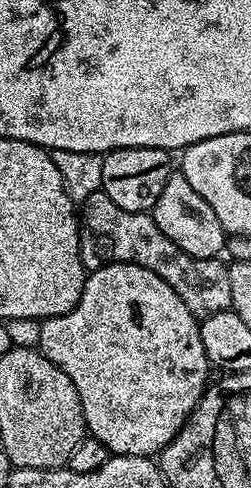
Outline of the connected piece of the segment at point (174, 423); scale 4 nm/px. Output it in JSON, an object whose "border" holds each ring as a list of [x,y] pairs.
{"border":[[[120,263],[119,265],[105,265],[93,270],[86,278],[76,307],[59,317],[45,318],[41,324],[37,348],[49,361],[56,363],[56,367],[60,367],[60,371],[64,371],[64,375],[68,375],[68,379],[72,379],[72,387],[76,387],[76,395],[80,395],[87,434],[100,439],[100,443],[104,443],[104,447],[108,447],[111,455],[153,458],[155,455],[161,454],[165,445],[172,443],[172,439],[184,427],[184,423],[198,406],[198,401],[206,392],[208,382],[211,380],[212,366],[209,359],[206,358],[204,343],[200,339],[199,318],[195,317],[192,311],[188,311],[184,299],[180,299],[180,295],[176,295],[176,291],[172,291],[172,287],[168,287],[168,283],[164,283],[164,279],[160,279],[160,275],[139,265]]]}

